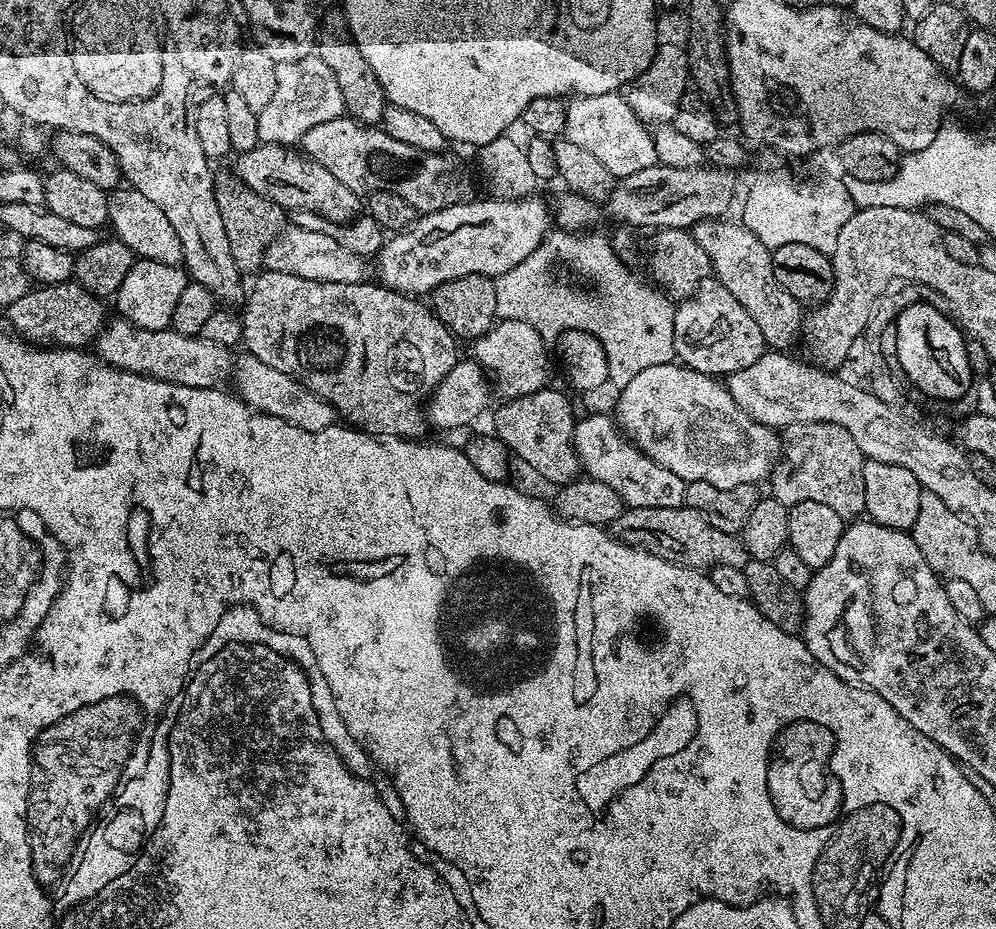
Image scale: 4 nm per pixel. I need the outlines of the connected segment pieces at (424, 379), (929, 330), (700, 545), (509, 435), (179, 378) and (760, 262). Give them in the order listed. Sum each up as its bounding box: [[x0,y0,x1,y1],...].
[[242,270,458,438],[894,304,972,400],[610,506,750,570],[492,386,581,486],[94,318,234,388],[690,219,802,350]]

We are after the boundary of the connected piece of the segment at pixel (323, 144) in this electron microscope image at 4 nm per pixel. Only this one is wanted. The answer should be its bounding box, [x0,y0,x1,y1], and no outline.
[298,114,473,213]

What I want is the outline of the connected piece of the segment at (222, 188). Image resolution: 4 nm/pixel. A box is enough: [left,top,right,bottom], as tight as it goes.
[214,171,286,273]

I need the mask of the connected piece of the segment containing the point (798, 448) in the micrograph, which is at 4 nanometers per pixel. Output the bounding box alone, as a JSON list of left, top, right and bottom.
[770,422,865,522]

